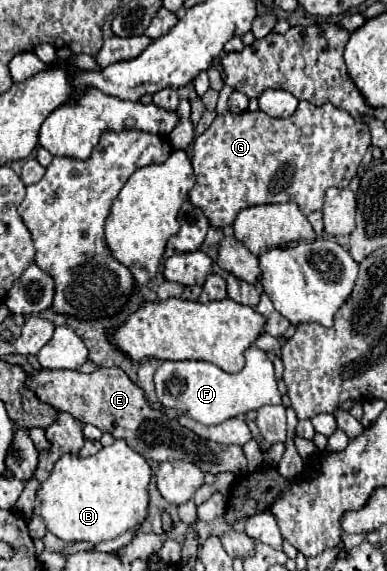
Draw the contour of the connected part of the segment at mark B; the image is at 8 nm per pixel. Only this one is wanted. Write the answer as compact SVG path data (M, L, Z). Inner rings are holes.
M114 440L114 444L104 446L96 456L80 458L78 454L62 454L54 464L48 480L40 482L32 514L40 516L46 524L46 530L58 536L64 542L78 542L88 540L100 544L104 540L118 538L128 528L134 528L138 522L146 520L148 514L148 482L150 482L150 466L144 456L134 452L124 440Z

